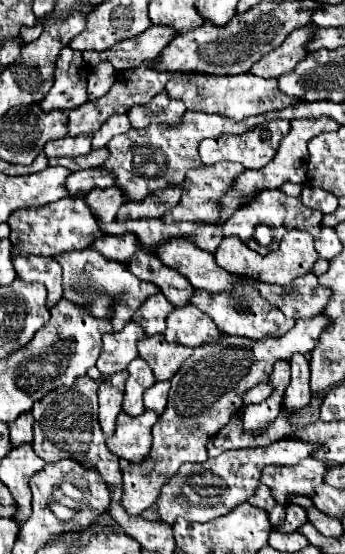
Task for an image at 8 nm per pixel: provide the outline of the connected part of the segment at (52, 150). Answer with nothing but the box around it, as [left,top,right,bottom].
[45,135,91,157]

